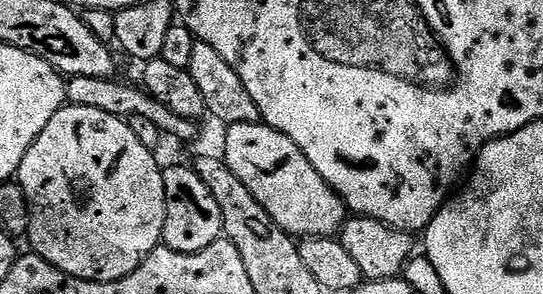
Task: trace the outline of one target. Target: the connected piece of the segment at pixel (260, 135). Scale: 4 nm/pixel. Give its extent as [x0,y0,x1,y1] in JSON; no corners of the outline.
[224,121,346,239]

